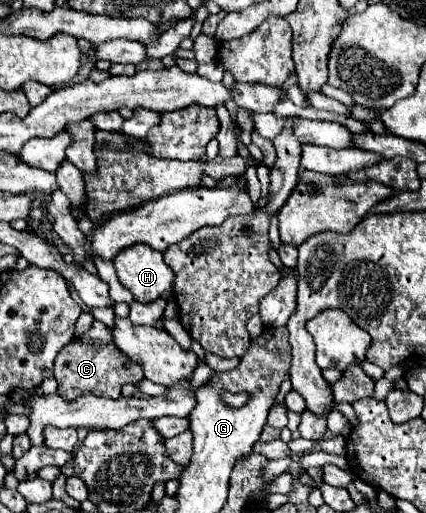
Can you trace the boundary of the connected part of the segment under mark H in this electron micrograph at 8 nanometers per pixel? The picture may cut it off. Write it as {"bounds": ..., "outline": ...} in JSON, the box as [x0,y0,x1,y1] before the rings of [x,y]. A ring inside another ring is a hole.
{"bounds":[113,243,173,303],"outline":[[[143,243],[121,251],[121,255],[113,259],[113,265],[121,285],[127,287],[139,303],[151,303],[165,293],[173,293],[173,269],[163,261],[163,253],[157,253]]]}

